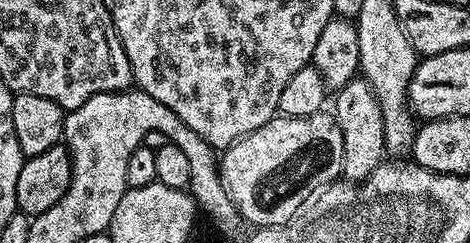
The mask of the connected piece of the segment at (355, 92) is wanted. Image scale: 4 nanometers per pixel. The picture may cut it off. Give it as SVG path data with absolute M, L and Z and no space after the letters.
M356 77L348 81L348 85L337 88L332 99L332 114L338 120L338 128L342 134L342 157L340 171L347 180L361 181L384 162L387 154L384 141L384 117L380 109L380 101L370 87L367 79Z

